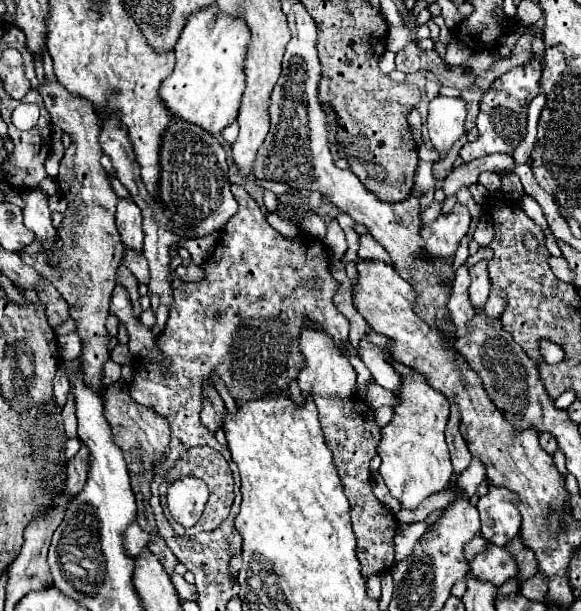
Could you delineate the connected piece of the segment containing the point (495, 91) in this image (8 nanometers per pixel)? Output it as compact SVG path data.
M531 56L529 62L525 62L519 68L513 68L511 72L503 74L501 78L497 78L493 82L493 86L485 92L485 96L481 100L481 110L479 110L479 116L477 116L479 138L475 142L467 142L459 152L463 162L475 160L475 158L481 158L481 156L487 156L487 154L495 154L495 152L513 154L517 144L527 134L527 104L541 90L541 86L539 86L541 72L543 72L543 68L541 68L539 58Z

